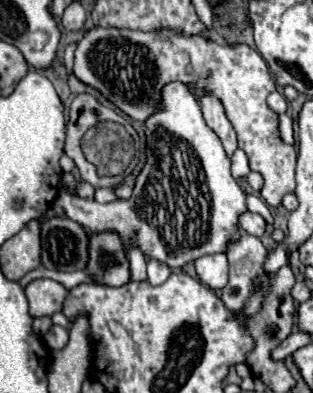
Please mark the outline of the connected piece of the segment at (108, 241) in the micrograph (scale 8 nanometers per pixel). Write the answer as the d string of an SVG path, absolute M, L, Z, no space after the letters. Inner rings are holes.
M116 231L88 233L88 263L84 271L98 285L122 287L130 281L126 245Z

